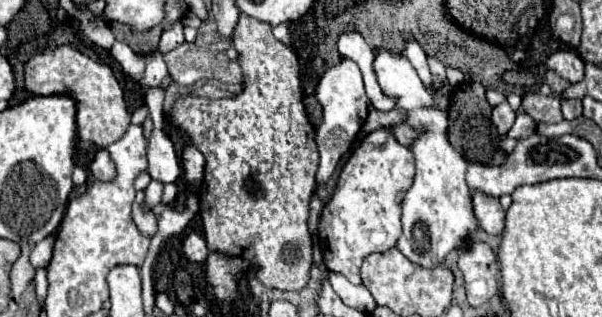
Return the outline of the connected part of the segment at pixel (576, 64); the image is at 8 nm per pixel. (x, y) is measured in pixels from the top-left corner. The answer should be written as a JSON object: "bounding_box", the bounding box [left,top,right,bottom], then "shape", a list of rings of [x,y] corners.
{"bounding_box":[545,50,583,82],"shape":[[[559,50],[553,52],[547,60],[545,66],[553,72],[557,72],[561,78],[573,82],[579,82],[583,78],[583,60],[579,58],[577,52],[569,52],[569,50]]]}

